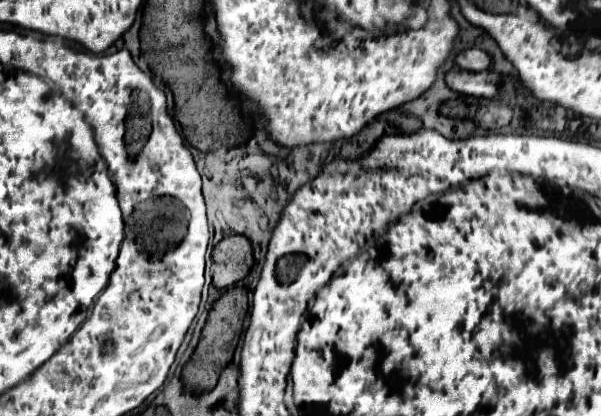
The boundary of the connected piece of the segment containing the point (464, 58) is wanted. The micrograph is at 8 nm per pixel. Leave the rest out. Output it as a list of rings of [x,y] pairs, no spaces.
[[[464,49],[456,55],[456,65],[462,67],[462,69],[468,69],[468,71],[484,71],[484,69],[490,69],[490,57],[482,51],[482,49]]]

